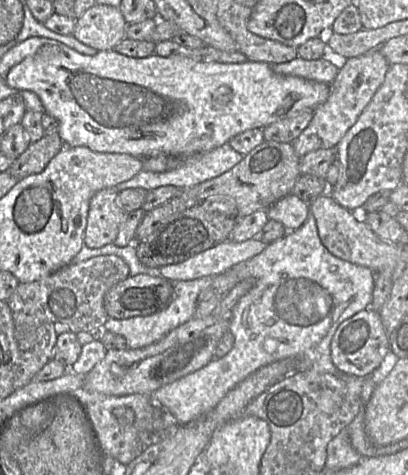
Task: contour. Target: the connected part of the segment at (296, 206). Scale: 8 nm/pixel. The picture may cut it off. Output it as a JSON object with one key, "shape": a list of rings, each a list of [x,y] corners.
{"shape":[[[288,194],[266,209],[269,219],[282,223],[288,231],[300,228],[309,215],[308,202]]]}

